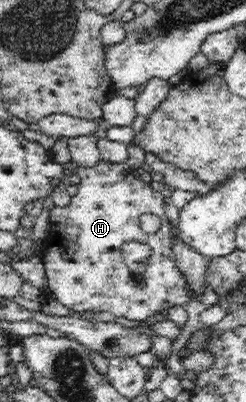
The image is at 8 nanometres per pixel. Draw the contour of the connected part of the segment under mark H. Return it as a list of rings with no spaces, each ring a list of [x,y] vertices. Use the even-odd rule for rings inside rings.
[[[102,160],[94,167],[77,169],[80,183],[75,187],[75,193],[70,197],[68,205],[49,206],[48,231],[46,238],[39,246],[40,263],[44,269],[45,285],[40,289],[43,302],[58,301],[74,313],[72,317],[82,313],[110,313],[116,317],[142,322],[149,319],[159,310],[167,310],[177,304],[186,305],[189,301],[188,292],[182,275],[179,275],[175,254],[171,241],[171,227],[164,213],[165,199],[160,191],[155,191],[150,183],[139,179],[135,169],[128,163],[111,163]],[[152,213],[159,217],[161,227],[153,235],[148,235],[139,226],[140,217]],[[129,240],[144,241],[152,248],[152,263],[149,265],[150,283],[146,287],[136,287],[133,277],[119,255],[120,247]]]

